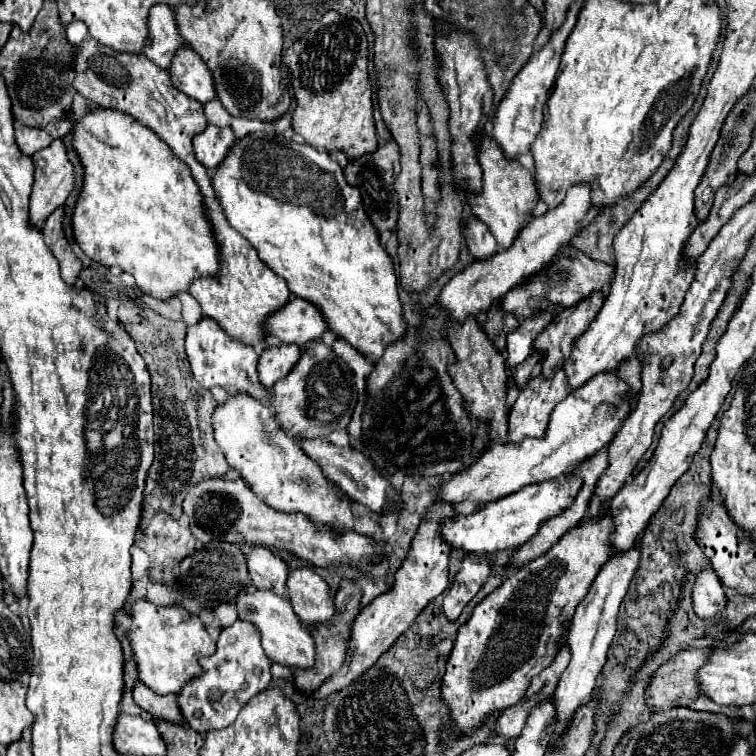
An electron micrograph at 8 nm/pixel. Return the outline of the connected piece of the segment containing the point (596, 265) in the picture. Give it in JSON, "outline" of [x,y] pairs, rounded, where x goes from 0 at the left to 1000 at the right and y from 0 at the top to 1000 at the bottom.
{"outline":[[[758,327],[739,329],[729,351],[716,356],[713,361],[724,361],[724,356],[750,356],[750,372],[745,372],[739,382],[721,388],[724,398],[747,406],[776,396],[784,385],[803,385],[811,366],[811,351],[784,345]]]}

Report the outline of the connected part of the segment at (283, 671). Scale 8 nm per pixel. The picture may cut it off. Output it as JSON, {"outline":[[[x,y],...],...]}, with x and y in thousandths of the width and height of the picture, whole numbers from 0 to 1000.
{"outline":[[[368,877],[358,878],[360,896],[373,898],[378,902],[388,903],[388,890],[384,884],[373,881]]]}

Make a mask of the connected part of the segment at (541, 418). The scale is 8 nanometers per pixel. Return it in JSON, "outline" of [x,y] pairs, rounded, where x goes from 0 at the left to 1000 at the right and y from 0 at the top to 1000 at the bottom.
{"outline":[[[739,488],[739,493],[734,493],[734,499],[718,499],[718,496],[708,496],[705,501],[697,504],[697,509],[687,517],[687,525],[684,530],[679,533],[676,544],[673,544],[673,583],[676,586],[687,586],[692,583],[694,578],[718,578],[721,567],[724,567],[724,560],[726,560],[726,549],[729,544],[734,541],[734,536],[739,530],[745,530],[747,525],[753,522],[753,515],[750,515],[750,499],[747,493]]]}

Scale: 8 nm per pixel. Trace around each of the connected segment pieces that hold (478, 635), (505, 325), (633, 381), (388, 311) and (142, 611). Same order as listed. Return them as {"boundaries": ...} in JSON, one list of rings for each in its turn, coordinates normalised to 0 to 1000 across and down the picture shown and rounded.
{"boundaries":[[[[803,597],[771,610],[761,620],[771,631],[771,644],[761,665],[745,681],[724,689],[697,721],[684,726],[681,745],[692,750],[679,755],[649,787],[644,787],[628,803],[623,819],[607,829],[583,906],[583,919],[594,935],[602,970],[620,970],[631,964],[647,943],[687,930],[702,898],[729,880],[739,864],[761,803],[779,784],[792,753],[806,742],[808,681],[798,681],[792,689],[771,687],[790,634],[800,620]]],[[[655,401],[644,411],[644,422],[642,422],[639,435],[647,443],[647,448],[655,451],[657,462],[665,467],[668,464],[668,446],[671,446],[671,440],[681,438],[684,430],[687,430],[684,419],[676,419],[676,414],[660,414],[660,401]]],[[[843,472],[827,478],[819,483],[816,488],[819,499],[829,504],[829,509],[837,515],[837,520],[845,520],[848,517],[848,480]]],[[[274,165],[274,171],[255,184],[255,194],[258,208],[276,226],[290,221],[282,229],[282,247],[306,300],[340,329],[343,343],[353,353],[358,353],[369,366],[380,369],[380,380],[390,393],[406,396],[425,409],[438,440],[470,459],[480,472],[491,475],[493,483],[504,475],[515,456],[538,443],[520,345],[501,321],[499,303],[491,298],[491,290],[480,276],[475,250],[456,239],[454,224],[438,210],[438,202],[419,200],[409,192],[372,189],[366,179],[353,173],[340,173],[311,187],[311,179],[303,168],[292,171],[284,165]]],[[[181,792],[168,813],[173,816],[173,827],[168,829],[168,845],[176,858],[184,901],[189,901],[210,919],[234,919],[239,909],[266,888],[263,869],[284,864],[284,848],[271,835],[266,819],[247,811],[247,806],[242,803],[208,803],[200,795]]]]}

